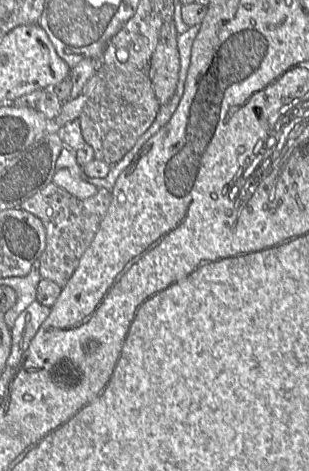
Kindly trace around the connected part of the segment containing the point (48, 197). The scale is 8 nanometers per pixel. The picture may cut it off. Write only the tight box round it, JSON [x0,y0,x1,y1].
[20,182,111,288]

